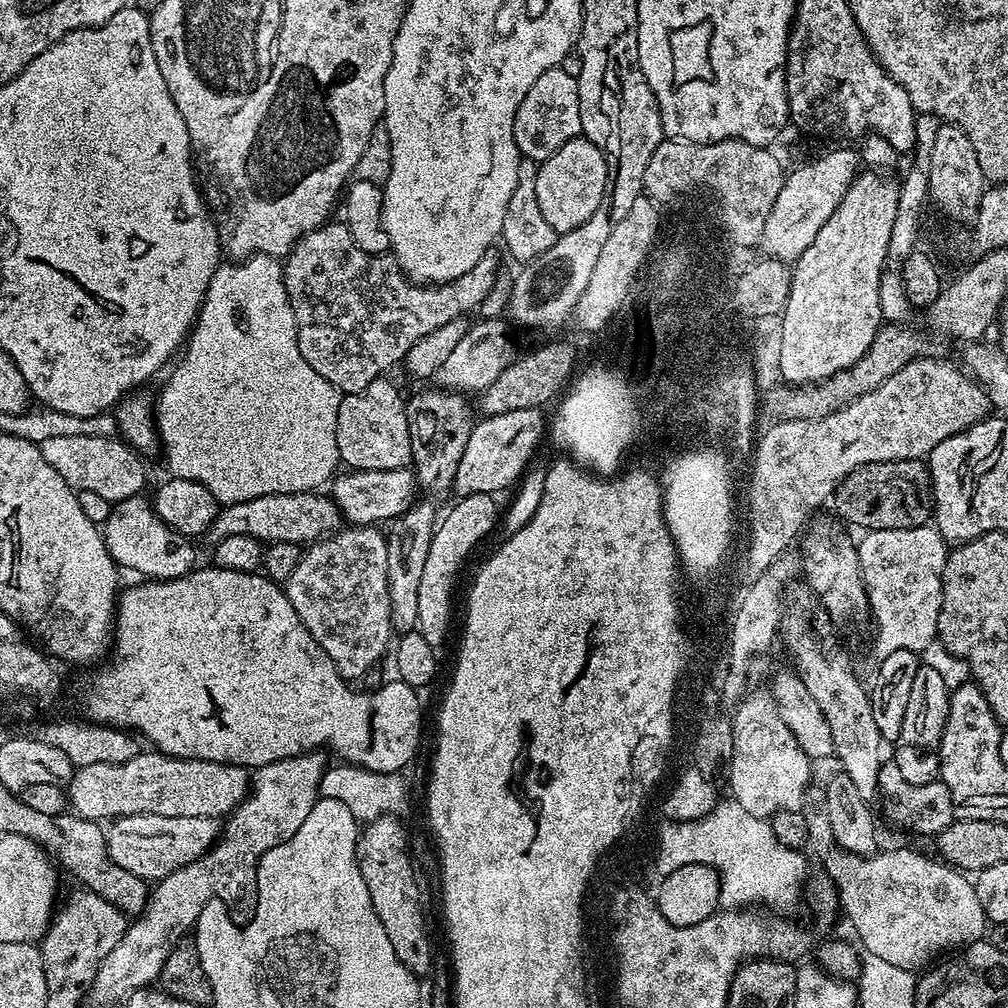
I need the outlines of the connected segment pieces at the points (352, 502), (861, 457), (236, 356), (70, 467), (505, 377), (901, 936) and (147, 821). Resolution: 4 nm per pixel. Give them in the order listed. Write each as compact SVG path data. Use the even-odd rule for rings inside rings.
M411 467L398 470L355 470L337 475L330 484L330 496L339 508L339 515L352 526L380 526L385 522L397 520L403 512L409 512L417 503L418 485L416 474Z
M917 358L911 360L906 366L902 366L902 370L898 370L898 374L886 378L886 382L882 382L874 390L870 390L861 396L855 396L844 408L840 408L834 414L826 414L826 418L818 418L817 420L777 419L775 422L772 422L776 424L770 425L769 428L765 430L764 437L761 435L759 439L755 441L754 455L750 460L750 463L752 463L752 481L748 484L748 545L745 546L744 557L740 560L741 585L747 586L758 582L758 578L762 578L762 574L766 574L766 570L770 570L772 565L783 557L780 555L782 555L795 540L795 544L797 543L798 537L805 531L806 525L809 523L808 515L810 515L823 500L831 501L837 486L839 486L858 465L869 464L870 462L890 462L891 460L919 460L927 457L928 453L934 450L934 446L938 446L938 442L942 442L946 438L950 438L959 432L966 431L967 428L974 426L977 422L985 419L985 417L989 415L990 403L987 393L963 367L958 366L958 368L955 368L954 365L947 364L944 360L936 361L924 359L925 358Z
M257 254L239 262L221 263L214 278L210 278L210 286L204 295L200 313L196 315L196 322L190 333L190 339L187 341L186 351L179 357L179 360L180 365L169 374L168 381L160 392L160 401L157 399L154 404L155 429L159 433L159 443L162 448L164 446L164 460L168 463L169 473L172 476L190 478L206 486L206 490L214 494L217 505L223 506L250 502L250 498L262 498L266 494L282 494L283 492L308 494L313 490L323 489L337 475L340 455L336 441L336 419L341 393L337 392L333 384L326 382L326 378L322 378L322 374L318 374L318 370L314 370L310 362L302 358L302 350L298 350L294 310L286 294L284 269L277 257Z
M85 434L83 436L51 436L46 438L46 442L39 444L42 458L62 474L62 482L66 482L77 493L90 491L97 493L108 501L117 502L128 499L131 496L139 496L144 488L144 464L140 461L141 453L135 448L129 447L124 440L112 434Z
M556 340L553 344L544 344L541 348L536 348L533 352L528 352L525 356L517 355L511 364L507 364L502 370L502 374L498 374L498 378L494 378L494 382L490 382L490 386L483 388L478 394L480 400L480 408L478 404L478 412L481 417L493 416L494 414L506 414L509 410L524 410L526 408L543 409L544 404L548 404L557 399L561 395L562 389L572 380L576 364L576 352L568 344Z
M809 787L802 811L809 824L807 851L820 852L820 860L828 871L825 872L827 879L838 889L839 907L848 915L848 920L856 931L855 939L862 948L864 943L863 951L867 955L882 958L882 962L890 962L890 966L917 970L920 967L923 969L931 956L939 957L943 948L956 950L985 939L988 919L982 910L982 902L978 902L976 885L965 873L939 859L931 860L912 848L892 848L889 852L880 850L871 856L842 855L842 849L830 830L828 812L824 808L823 787Z
M134 814L117 816L107 825L108 857L122 870L138 874L149 882L157 882L174 873L179 867L206 855L222 835L222 824L217 817L166 818L162 814Z

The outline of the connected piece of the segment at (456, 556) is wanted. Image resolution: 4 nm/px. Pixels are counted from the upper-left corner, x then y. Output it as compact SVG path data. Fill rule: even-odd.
M491 493L461 497L455 501L456 504L446 516L441 517L433 531L430 554L426 556L425 569L422 570L421 585L418 588L419 618L416 627L432 647L441 647L440 644L448 634L452 616L454 580L460 566L470 550L493 530L495 524L497 527L500 509L498 510L495 500L497 499Z

